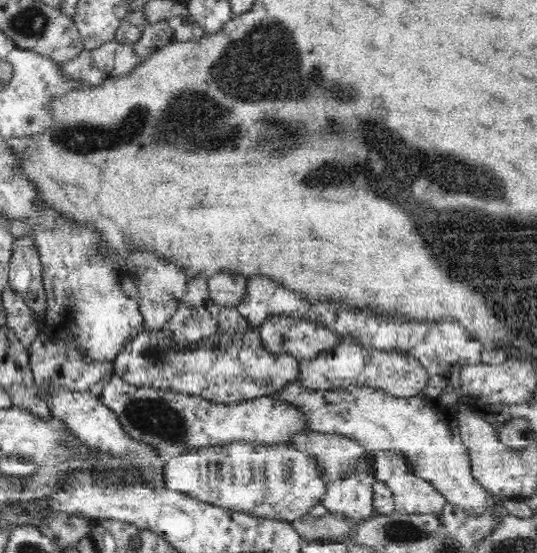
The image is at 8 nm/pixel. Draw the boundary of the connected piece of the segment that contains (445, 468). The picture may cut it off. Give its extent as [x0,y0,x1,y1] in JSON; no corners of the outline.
[269,378,498,513]

